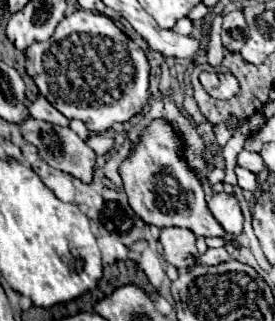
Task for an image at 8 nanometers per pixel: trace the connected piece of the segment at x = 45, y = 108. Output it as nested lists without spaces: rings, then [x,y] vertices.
[[[38,95],[36,101],[30,103],[28,113],[34,119],[42,119],[42,121],[48,121],[48,123],[54,123],[60,127],[68,127],[68,119],[64,115],[58,115],[58,111],[54,111],[54,107],[50,107],[50,103],[46,103],[46,99],[42,99],[42,95]]]

